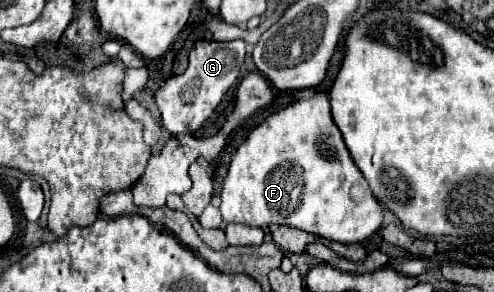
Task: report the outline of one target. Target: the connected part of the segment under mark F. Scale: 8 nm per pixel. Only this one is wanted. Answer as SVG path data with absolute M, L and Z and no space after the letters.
M316 92L312 98L304 98L268 116L248 134L248 138L232 156L220 198L220 212L226 222L238 222L258 228L266 228L270 224L288 224L342 244L362 242L372 236L382 224L382 208L372 196L366 178L354 164L344 144L342 132L334 124L330 100L324 92Z

